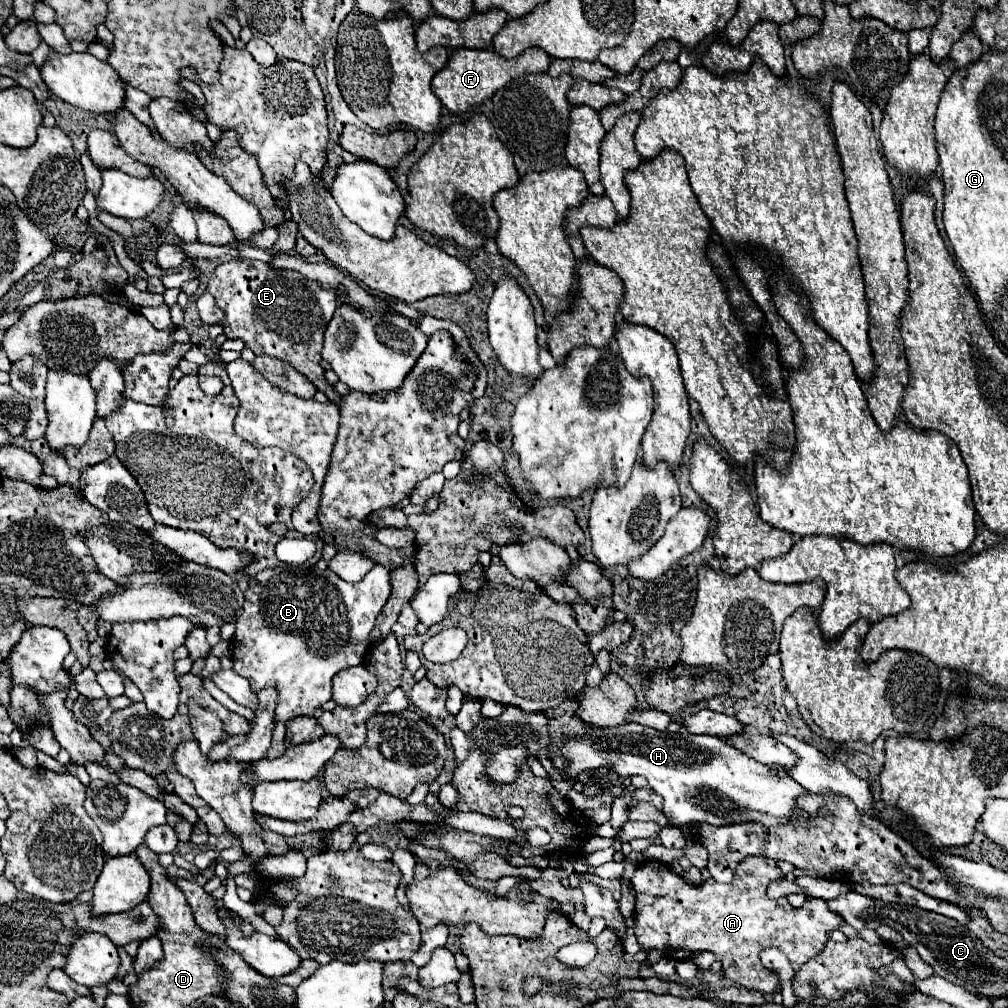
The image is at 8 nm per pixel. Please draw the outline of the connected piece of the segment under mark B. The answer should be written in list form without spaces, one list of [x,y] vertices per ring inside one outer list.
[[[376,564],[360,582],[354,582],[354,584],[348,584],[344,582],[342,578],[338,578],[332,570],[318,570],[318,568],[306,568],[306,566],[276,566],[276,568],[266,568],[262,572],[258,572],[252,580],[250,580],[250,586],[248,590],[244,592],[246,596],[246,602],[244,602],[244,610],[240,614],[240,618],[236,620],[236,634],[234,634],[234,640],[232,640],[232,662],[234,662],[234,672],[238,672],[240,676],[244,676],[250,686],[252,686],[252,692],[258,694],[260,690],[264,688],[274,688],[278,692],[278,706],[276,706],[276,714],[274,714],[274,722],[288,722],[292,718],[298,718],[298,716],[314,716],[314,710],[318,710],[324,702],[328,702],[332,698],[332,678],[336,676],[336,672],[340,672],[342,668],[350,668],[350,666],[358,666],[362,664],[364,660],[364,654],[368,650],[368,636],[370,636],[370,630],[374,628],[374,622],[382,610],[382,606],[386,604],[388,596],[390,596],[390,570],[386,570],[384,566]]]

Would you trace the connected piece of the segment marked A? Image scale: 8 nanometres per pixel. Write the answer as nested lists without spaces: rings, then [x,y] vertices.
[[[746,856],[736,866],[732,882],[722,884],[708,878],[700,886],[692,886],[668,864],[648,860],[640,864],[632,876],[632,888],[636,894],[634,934],[638,944],[642,950],[656,948],[672,960],[684,960],[692,952],[708,950],[722,962],[726,980],[748,990],[774,994],[780,986],[774,974],[762,966],[760,952],[766,948],[778,948],[788,956],[792,968],[798,970],[816,956],[820,948],[824,948],[828,932],[840,930],[844,924],[842,916],[828,912],[828,904],[820,898],[808,898],[802,908],[790,906],[786,898],[770,900],[766,896],[766,886],[784,877],[774,860]]]

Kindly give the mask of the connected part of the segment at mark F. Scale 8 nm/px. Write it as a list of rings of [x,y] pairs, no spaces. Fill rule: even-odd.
[[[528,48],[522,56],[506,60],[494,50],[456,50],[450,54],[446,68],[442,68],[434,80],[432,90],[438,96],[438,100],[452,112],[452,114],[464,114],[472,108],[472,104],[482,104],[486,98],[492,98],[500,88],[504,88],[510,80],[524,74],[540,74],[546,72],[550,66],[550,56],[542,52],[540,48]]]

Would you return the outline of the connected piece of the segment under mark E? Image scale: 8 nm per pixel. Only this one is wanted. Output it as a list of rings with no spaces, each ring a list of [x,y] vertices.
[[[232,260],[218,266],[206,290],[224,312],[218,324],[224,328],[226,338],[244,340],[254,354],[284,360],[324,392],[330,402],[338,404],[340,394],[326,382],[320,366],[322,336],[336,310],[336,292],[320,288],[320,284],[312,284],[312,280],[304,280],[300,272],[276,270],[260,260]]]

